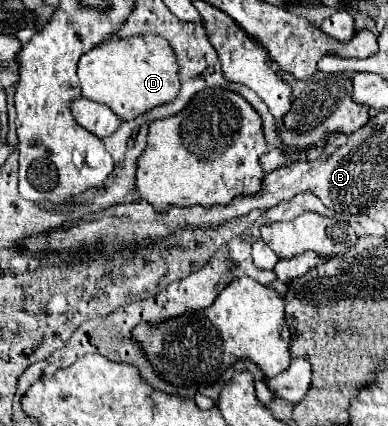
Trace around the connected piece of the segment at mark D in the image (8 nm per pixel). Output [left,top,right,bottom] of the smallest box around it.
[77,34,179,120]

